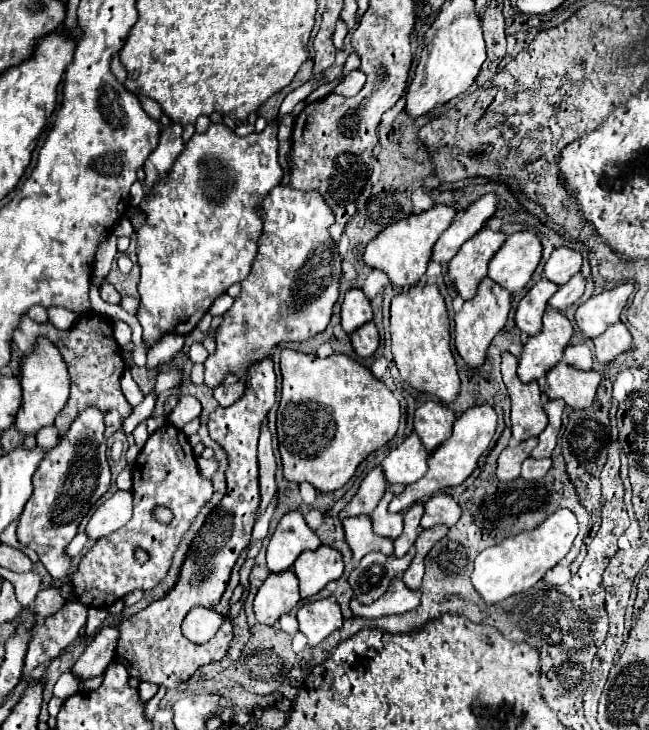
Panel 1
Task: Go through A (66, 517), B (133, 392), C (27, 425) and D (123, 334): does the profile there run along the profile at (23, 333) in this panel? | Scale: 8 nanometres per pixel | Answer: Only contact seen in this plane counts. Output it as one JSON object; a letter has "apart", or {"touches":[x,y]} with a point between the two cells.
{"A":{"touches":[81,412]},"B":{"touches":[122,391]},"C":{"touches":[65,365]},"D":{"touches":[113,335]}}

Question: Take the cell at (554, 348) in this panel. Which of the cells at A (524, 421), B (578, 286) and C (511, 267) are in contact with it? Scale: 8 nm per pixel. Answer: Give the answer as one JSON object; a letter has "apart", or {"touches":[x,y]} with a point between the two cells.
{"A":{"touches":[519,377]},"B":{"touches":[555,308]},"C":"apart"}

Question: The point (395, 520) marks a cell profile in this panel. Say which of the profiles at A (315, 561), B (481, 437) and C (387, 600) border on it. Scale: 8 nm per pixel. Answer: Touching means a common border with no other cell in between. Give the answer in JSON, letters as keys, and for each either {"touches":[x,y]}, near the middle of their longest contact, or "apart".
{"A":"apart","B":{"touches":[391,500]},"C":"apart"}

